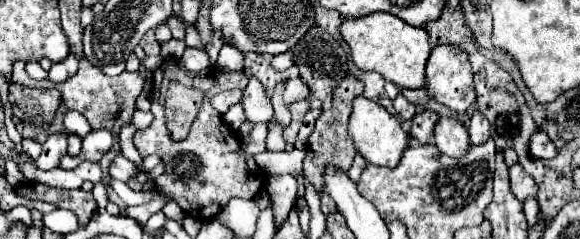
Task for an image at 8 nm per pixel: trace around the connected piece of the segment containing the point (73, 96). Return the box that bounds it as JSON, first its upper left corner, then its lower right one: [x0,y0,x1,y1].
[59,58,145,210]

